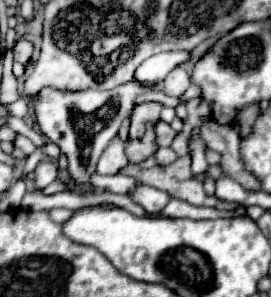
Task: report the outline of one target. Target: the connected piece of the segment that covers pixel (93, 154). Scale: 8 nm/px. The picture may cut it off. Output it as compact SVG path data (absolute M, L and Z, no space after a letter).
M131 81L121 87L115 87L113 91L77 91L77 93L41 91L41 95L33 101L39 131L49 141L59 145L63 155L67 155L69 173L73 177L75 187L83 187L89 181L89 175L95 171L99 155L119 131L121 121L129 115L129 111L133 109L135 97L141 91L147 91L147 89Z

